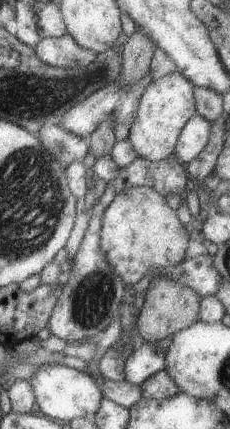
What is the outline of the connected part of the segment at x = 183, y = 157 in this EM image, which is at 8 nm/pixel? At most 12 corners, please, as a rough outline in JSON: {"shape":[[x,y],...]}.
{"shape":[[194,114],[176,138],[184,165],[205,147],[210,122]]}

